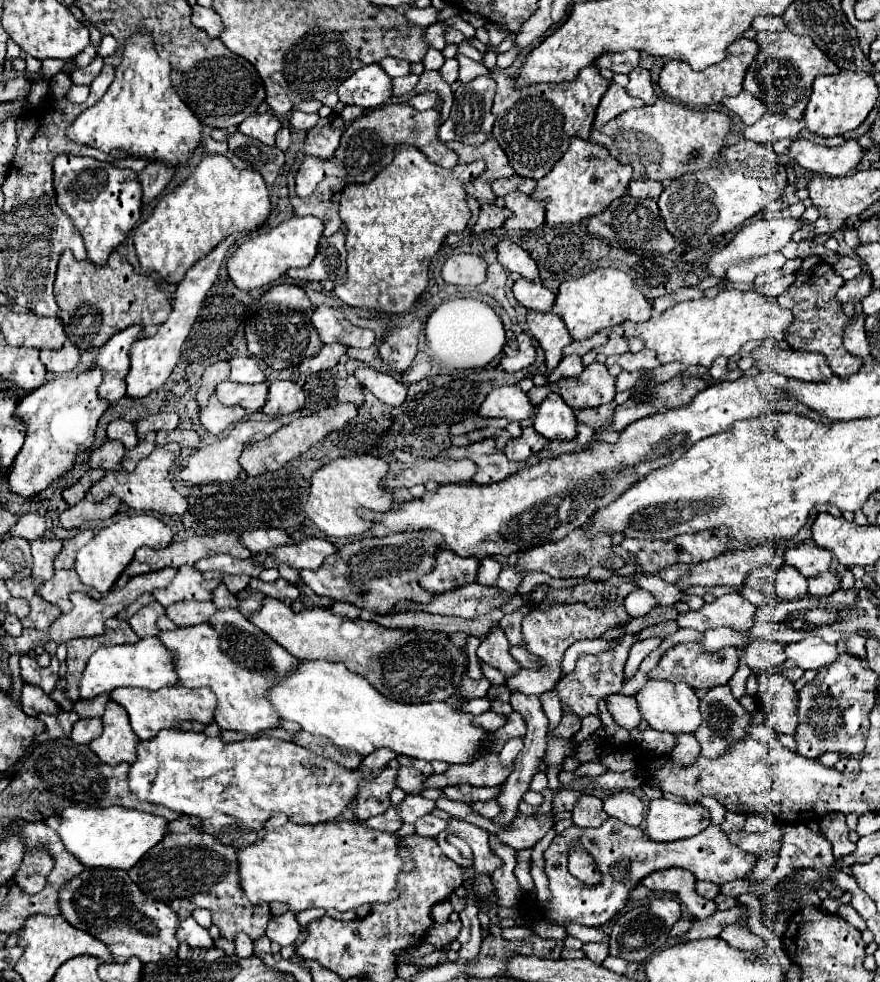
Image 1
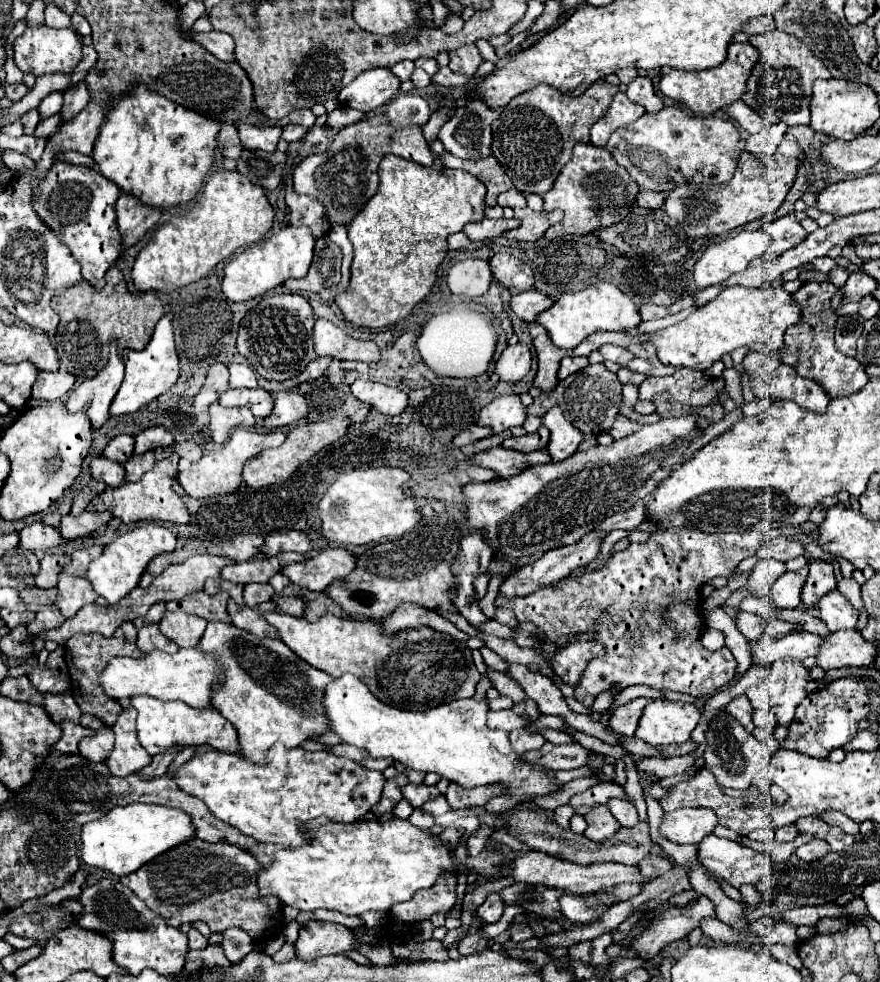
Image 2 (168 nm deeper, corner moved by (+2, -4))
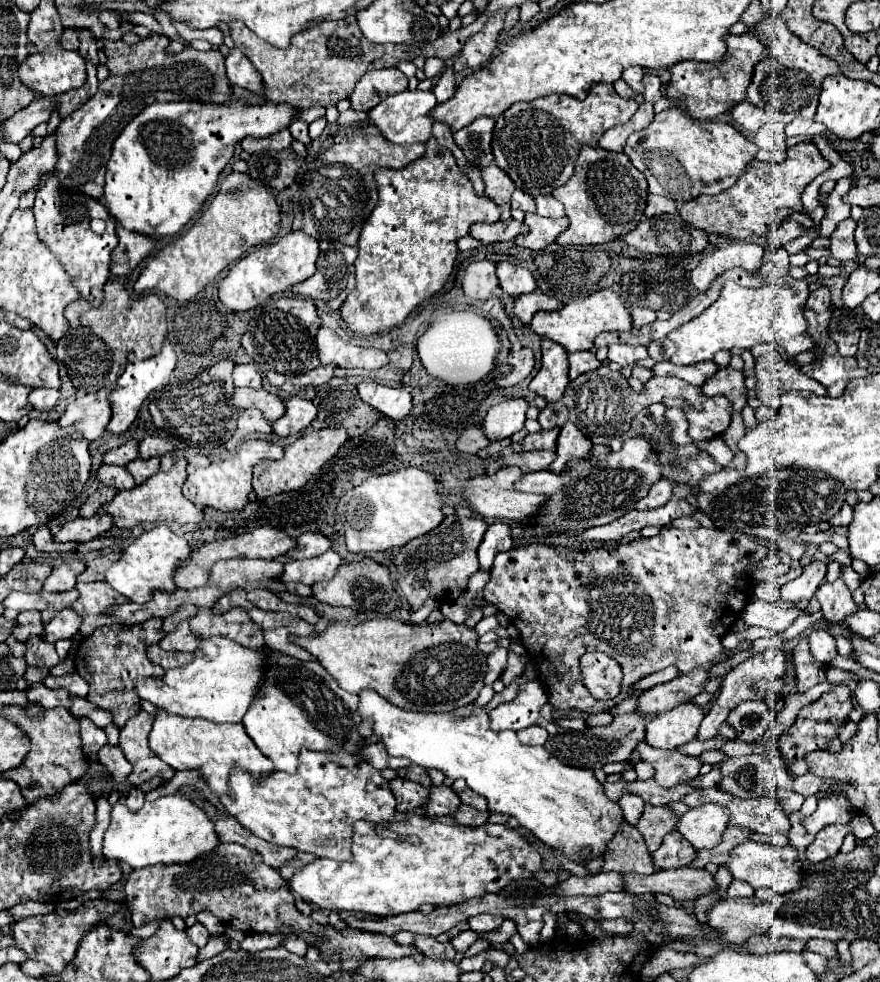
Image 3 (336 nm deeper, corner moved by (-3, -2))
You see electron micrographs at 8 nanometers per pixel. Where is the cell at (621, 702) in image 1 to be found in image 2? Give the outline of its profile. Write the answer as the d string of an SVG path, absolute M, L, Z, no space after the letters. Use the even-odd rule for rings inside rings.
M637 697L621 707L617 707L609 719L609 725L619 735L633 735L637 729L637 721L641 717L641 709L649 703L645 697Z

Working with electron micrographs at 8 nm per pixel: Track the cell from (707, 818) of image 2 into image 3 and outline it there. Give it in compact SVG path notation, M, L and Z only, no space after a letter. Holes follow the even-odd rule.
M702 805L680 817L678 831L694 849L712 849L728 828L729 811L720 805Z

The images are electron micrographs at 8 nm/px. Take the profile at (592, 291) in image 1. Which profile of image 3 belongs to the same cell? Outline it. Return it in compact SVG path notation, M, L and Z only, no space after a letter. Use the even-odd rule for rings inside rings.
M602 289L588 295L586 299L578 299L564 305L560 311L538 311L530 321L530 329L536 335L562 345L568 353L574 353L582 349L592 349L594 339L602 332L630 332L632 317L630 309L622 305L622 301L612 289Z

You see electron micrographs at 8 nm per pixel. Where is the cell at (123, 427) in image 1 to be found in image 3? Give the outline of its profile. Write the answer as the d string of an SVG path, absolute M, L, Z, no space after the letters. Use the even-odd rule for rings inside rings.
M126 441L122 447L118 447L118 449L112 449L112 451L108 451L104 457L102 457L102 461L106 463L106 465L120 465L120 467L126 467L130 461L134 461L134 459L138 459L138 443L136 441Z

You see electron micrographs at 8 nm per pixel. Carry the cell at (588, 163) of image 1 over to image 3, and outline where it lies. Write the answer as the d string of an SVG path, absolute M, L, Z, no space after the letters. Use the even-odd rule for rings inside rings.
M582 147L576 171L568 183L554 189L552 195L564 203L570 227L558 235L560 245L604 245L630 233L644 215L648 185L644 175L632 165L628 155L612 153L600 147Z

